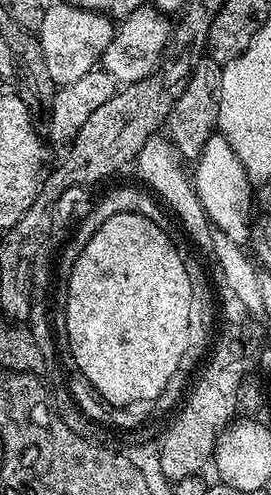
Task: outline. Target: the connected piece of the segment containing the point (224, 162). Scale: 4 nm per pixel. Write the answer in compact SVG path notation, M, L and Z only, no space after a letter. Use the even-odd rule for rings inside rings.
M215 132L208 144L204 144L204 152L197 158L195 166L198 167L192 170L194 190L198 193L209 225L228 236L234 244L245 247L250 240L252 222L252 183L244 172L244 164L240 164L236 152L232 152L232 144L228 144L221 132Z

